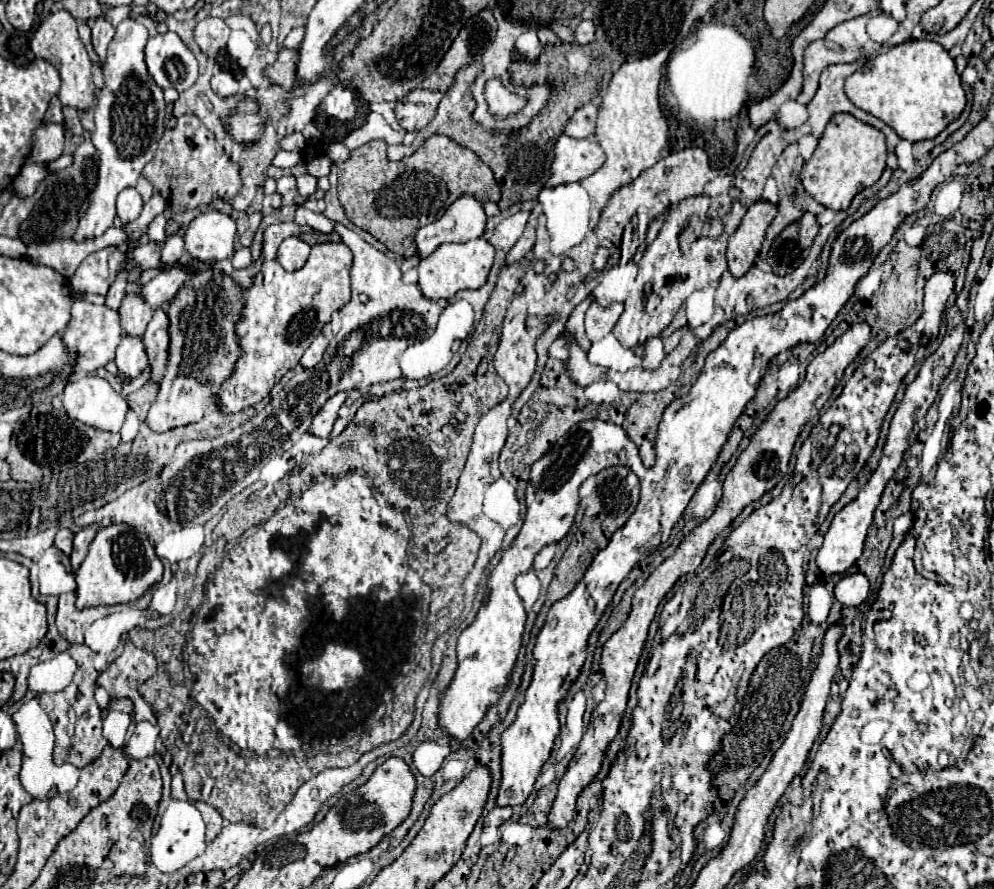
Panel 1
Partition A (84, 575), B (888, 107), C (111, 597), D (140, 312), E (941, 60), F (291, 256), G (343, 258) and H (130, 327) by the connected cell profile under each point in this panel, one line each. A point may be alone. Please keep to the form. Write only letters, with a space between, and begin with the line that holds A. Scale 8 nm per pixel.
A C
B E
D H
F
G

